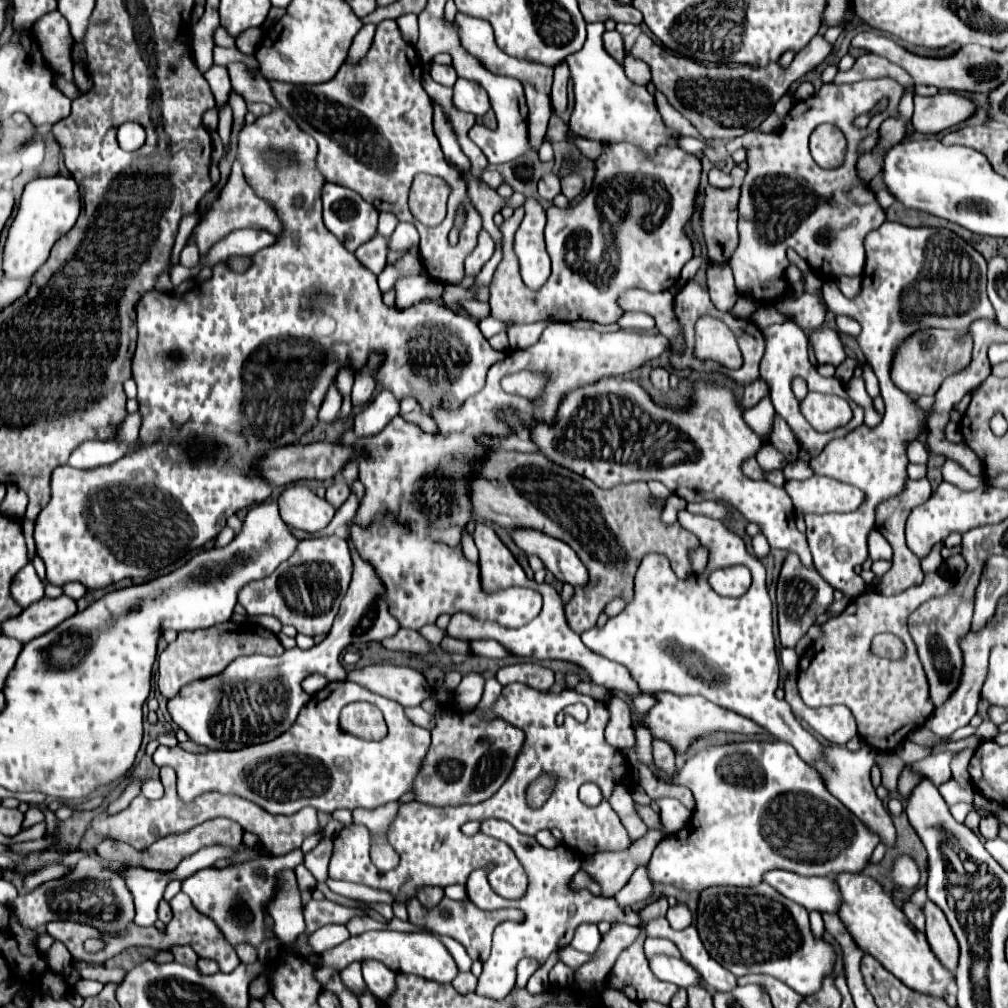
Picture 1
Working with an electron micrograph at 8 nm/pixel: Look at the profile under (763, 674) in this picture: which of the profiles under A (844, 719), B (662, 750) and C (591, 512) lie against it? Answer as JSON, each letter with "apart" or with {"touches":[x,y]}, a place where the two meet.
{"A":{"touches":[790,708]},"B":"apart","C":{"touches":[667,562]}}

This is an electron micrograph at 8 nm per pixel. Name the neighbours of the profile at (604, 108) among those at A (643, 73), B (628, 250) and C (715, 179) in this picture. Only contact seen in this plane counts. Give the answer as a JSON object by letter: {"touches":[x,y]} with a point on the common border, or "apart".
{"A":{"touches":[630,79]},"B":{"touches":[641,149]},"C":"apart"}

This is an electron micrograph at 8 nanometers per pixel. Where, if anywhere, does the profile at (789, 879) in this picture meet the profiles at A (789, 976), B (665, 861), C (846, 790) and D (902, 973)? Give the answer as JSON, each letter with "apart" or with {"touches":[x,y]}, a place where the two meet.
{"A":{"touches":[786,896]},"B":{"touches":[794,873]},"C":"apart","D":{"touches":[839,893]}}

